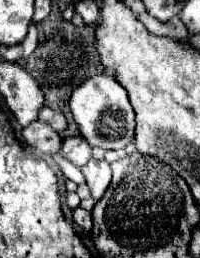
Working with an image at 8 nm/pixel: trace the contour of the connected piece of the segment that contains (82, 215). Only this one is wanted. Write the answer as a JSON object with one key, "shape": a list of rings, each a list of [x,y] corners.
{"shape":[[[82,207],[74,209],[74,221],[76,221],[78,227],[82,227],[84,231],[90,231],[90,229],[92,229],[92,213],[86,211],[86,209],[82,209]]]}

